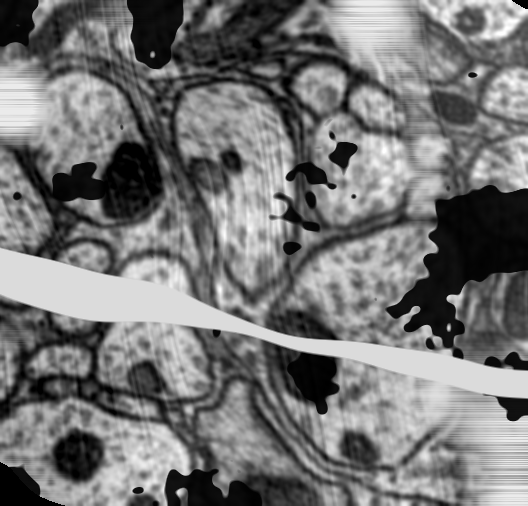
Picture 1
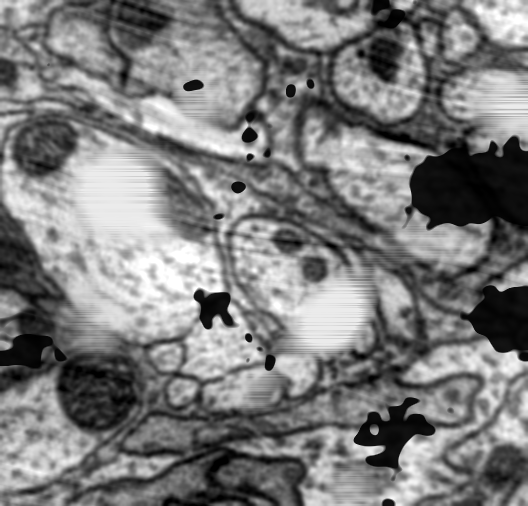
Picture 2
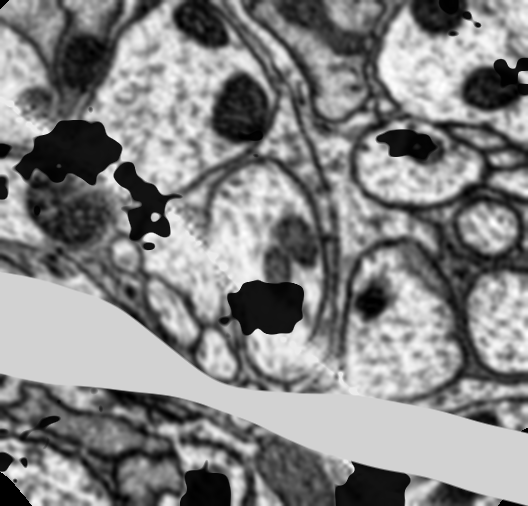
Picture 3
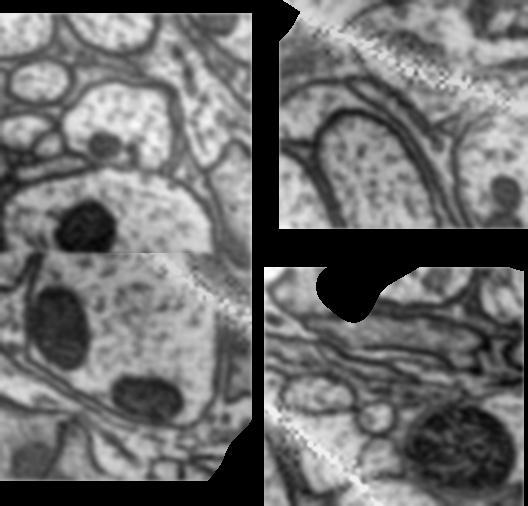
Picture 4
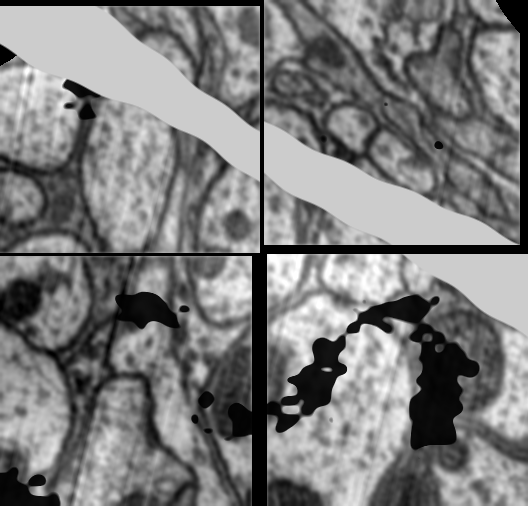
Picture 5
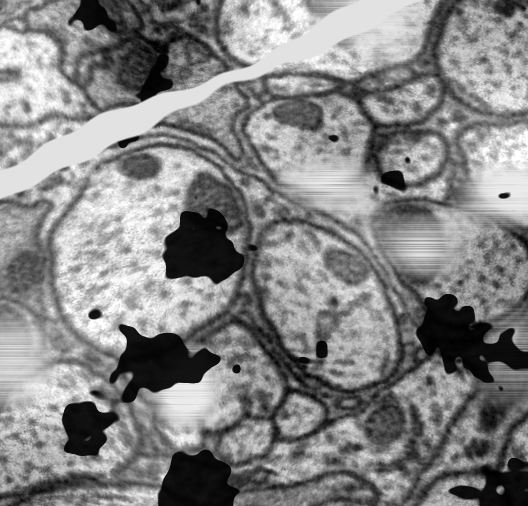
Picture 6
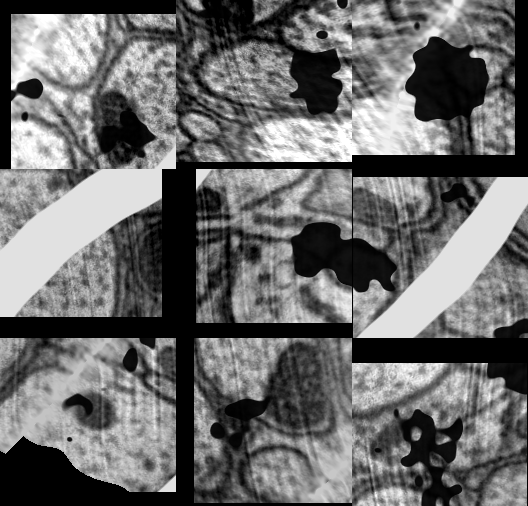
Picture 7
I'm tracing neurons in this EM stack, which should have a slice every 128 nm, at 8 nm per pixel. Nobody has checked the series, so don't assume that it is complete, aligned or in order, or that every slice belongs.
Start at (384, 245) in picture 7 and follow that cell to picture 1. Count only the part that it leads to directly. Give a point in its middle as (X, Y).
(134, 406)

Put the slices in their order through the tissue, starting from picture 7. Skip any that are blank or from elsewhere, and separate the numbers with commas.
7, 6, 1, 3, 4, 5, 2

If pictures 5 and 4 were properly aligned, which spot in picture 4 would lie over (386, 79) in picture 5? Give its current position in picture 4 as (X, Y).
(268, 324)

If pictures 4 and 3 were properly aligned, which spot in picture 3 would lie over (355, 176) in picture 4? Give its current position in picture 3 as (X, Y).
(419, 344)

